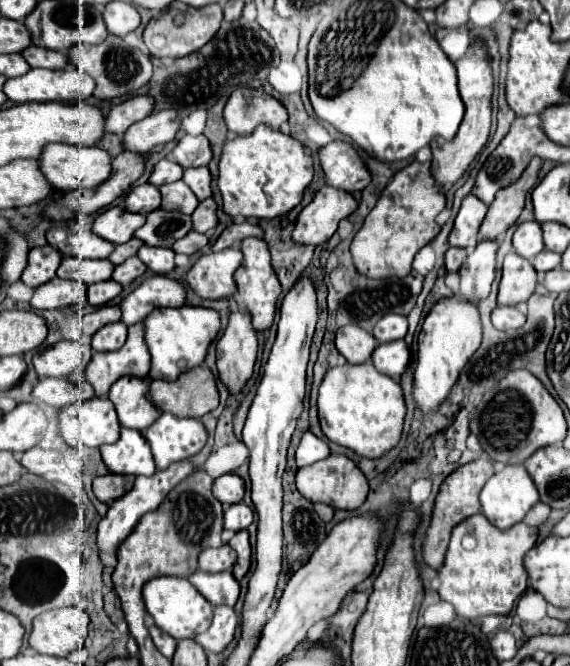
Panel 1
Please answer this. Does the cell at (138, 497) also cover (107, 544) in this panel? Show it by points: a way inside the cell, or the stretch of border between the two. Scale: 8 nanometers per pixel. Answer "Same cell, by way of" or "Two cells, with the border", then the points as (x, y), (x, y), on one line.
Same cell, by way of (121, 526)

